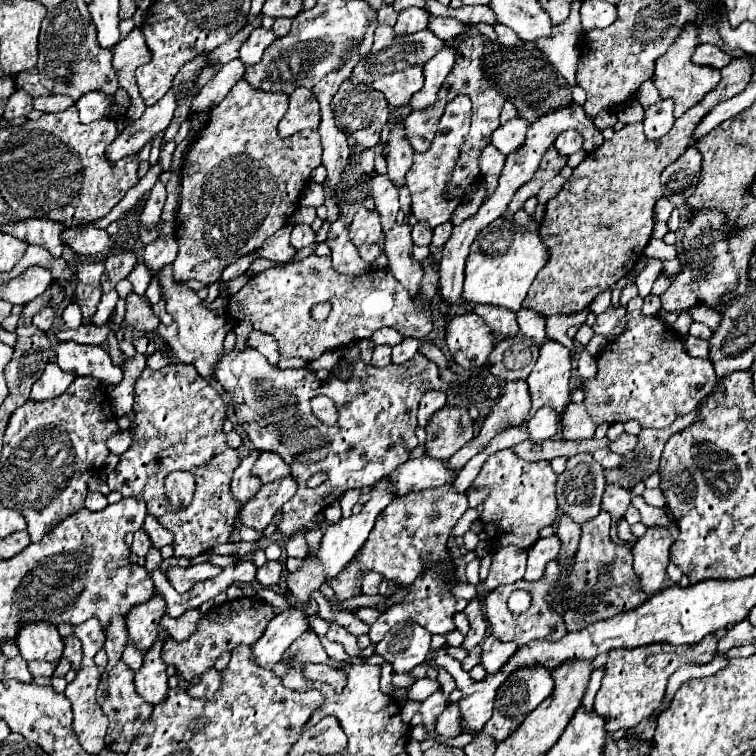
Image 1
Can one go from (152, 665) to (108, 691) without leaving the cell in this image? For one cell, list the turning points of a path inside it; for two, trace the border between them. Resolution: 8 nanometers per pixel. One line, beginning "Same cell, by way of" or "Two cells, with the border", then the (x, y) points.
Two cells, with the border (134, 673), (134, 683), (137, 694), (139, 694), (139, 696), (145, 702), (152, 704), (154, 707)

